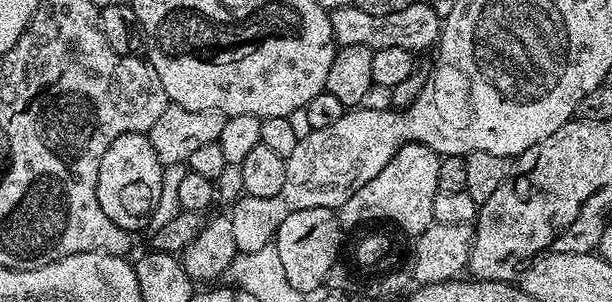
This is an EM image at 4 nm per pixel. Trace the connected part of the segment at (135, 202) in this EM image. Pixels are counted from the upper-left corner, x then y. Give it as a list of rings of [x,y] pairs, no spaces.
[[[143,132],[121,134],[121,138],[113,138],[109,150],[105,150],[105,158],[101,158],[101,170],[97,174],[97,202],[101,202],[101,210],[117,222],[125,231],[135,234],[138,228],[148,227],[153,210],[161,198],[161,182],[165,165],[157,158],[157,150],[153,150],[150,135]]]

